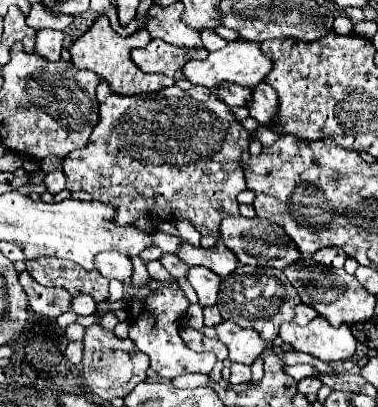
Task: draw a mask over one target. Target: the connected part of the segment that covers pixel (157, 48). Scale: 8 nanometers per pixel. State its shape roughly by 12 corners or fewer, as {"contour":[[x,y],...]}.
{"contour":[[153,39],[133,49],[131,59],[145,73],[185,79],[183,65],[209,51],[167,45]]}

